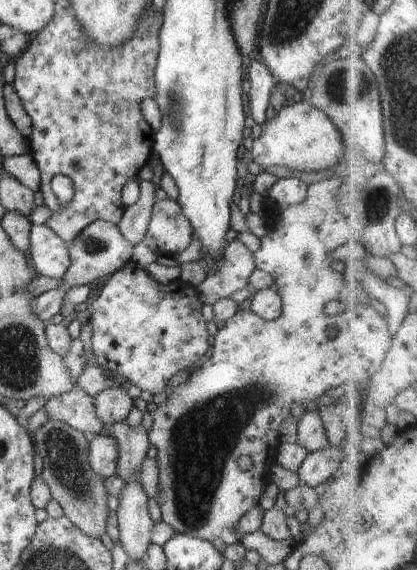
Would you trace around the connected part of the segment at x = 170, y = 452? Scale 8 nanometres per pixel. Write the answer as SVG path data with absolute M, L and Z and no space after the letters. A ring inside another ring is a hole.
M337 171L334 173L330 173L328 177L325 180L321 180L318 183L313 183L311 185L307 186L307 195L304 199L304 202L300 202L300 204L295 204L292 206L285 206L280 207L280 222L276 222L276 226L274 226L274 230L272 232L270 231L267 235L263 236L261 238L261 245L260 248L253 253L253 262L255 264L255 268L259 269L261 271L264 271L265 273L270 274L274 280L274 284L276 284L276 292L281 298L282 303L282 310L279 314L279 317L276 318L276 320L273 321L265 321L263 318L260 318L257 314L254 314L252 312L252 309L244 309L242 308L242 303L237 305L236 312L234 313L234 316L232 318L229 318L223 325L220 326L219 331L215 334L215 336L211 339L212 341L212 347L210 348L210 353L205 358L202 358L202 360L197 364L196 369L193 370L193 374L189 378L189 381L184 385L180 386L180 388L176 388L176 390L173 390L169 395L167 395L166 402L164 404L159 404L157 407L156 412L153 414L154 421L153 421L153 427L152 430L149 432L149 441L151 442L152 446L156 448L157 450L157 456L155 459L157 460L157 466L158 466L158 484L160 487L160 490L158 492L157 502L159 503L159 506L161 508L162 513L162 521L168 523L176 533L179 535L190 535L192 537L196 537L197 539L204 539L205 541L208 541L211 543L215 538L220 538L224 544L227 546L230 546L231 544L236 544L239 542L237 534L237 531L235 528L237 527L237 524L239 523L239 520L250 510L252 510L254 507L258 506L260 497L262 496L262 493L264 492L264 489L266 488L266 485L268 485L270 480L270 474L271 474L271 465L276 462L276 454L278 453L279 448L279 434L278 434L278 428L280 428L280 424L282 424L283 420L286 420L288 416L291 415L290 410L292 410L292 406L294 404L302 404L304 406L306 411L312 411L314 413L318 413L318 410L320 410L318 406L318 398L320 396L328 395L331 400L338 397L349 397L349 396L362 396L365 392L367 392L368 388L371 386L372 378L374 378L375 374L379 372L380 369L383 368L384 361L386 361L386 354L388 354L388 350L391 350L390 346L392 346L392 336L390 336L390 330L388 330L388 322L386 322L386 318L384 318L384 314L386 314L386 311L381 305L378 305L376 302L374 302L370 298L366 298L366 296L362 296L360 292L358 292L358 282L356 282L356 292L350 292L350 282L344 282L344 278L342 278L342 272L340 272L340 267L335 265L332 262L332 259L330 258L330 253L334 252L338 247L341 247L342 244L350 244L352 241L359 242L359 240L362 238L362 228L360 228L360 222L356 220L356 222L352 223L350 220L348 220L340 211L339 206L341 203L341 198L343 195L346 194L347 190L352 188L355 181L355 173L352 171ZM344 300L350 300L350 308L348 310L342 310L342 302ZM244 454L248 454L250 458L252 458L252 465L251 467L246 470L242 471L236 464L236 460L238 460L239 456L244 456Z

